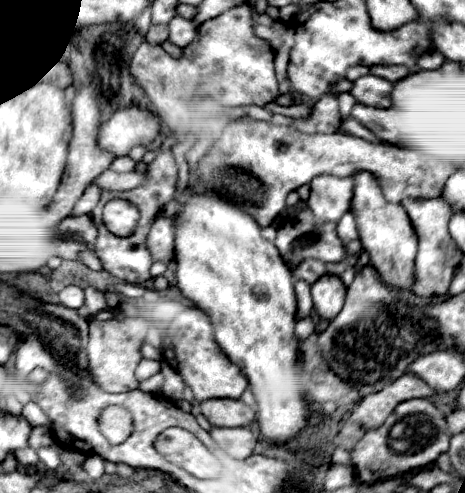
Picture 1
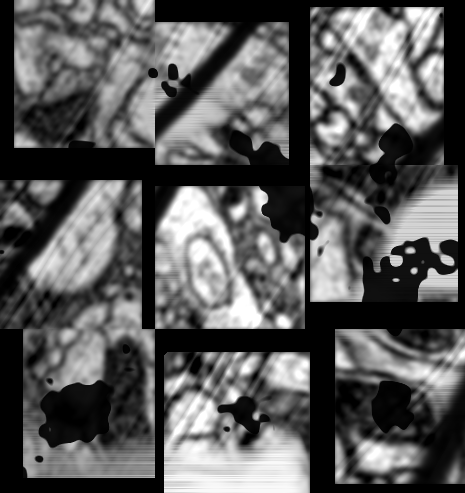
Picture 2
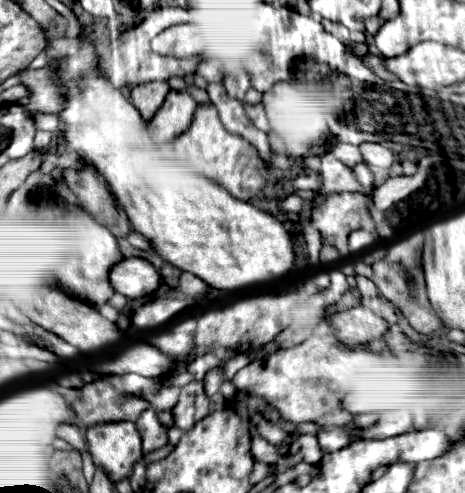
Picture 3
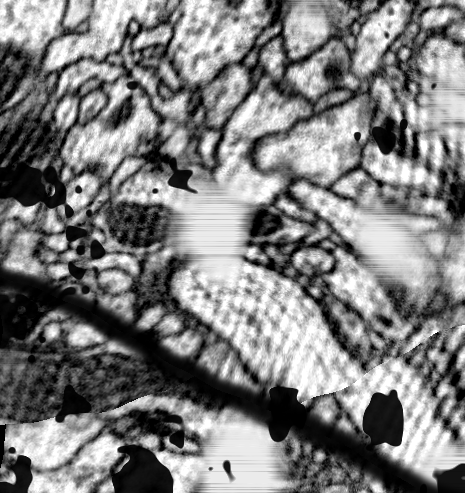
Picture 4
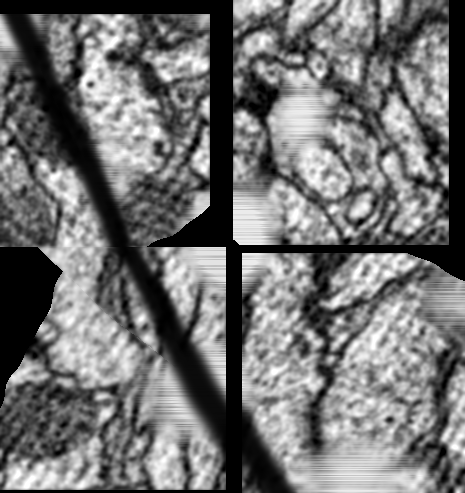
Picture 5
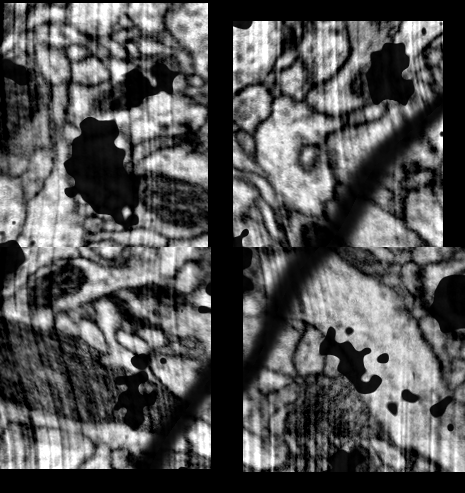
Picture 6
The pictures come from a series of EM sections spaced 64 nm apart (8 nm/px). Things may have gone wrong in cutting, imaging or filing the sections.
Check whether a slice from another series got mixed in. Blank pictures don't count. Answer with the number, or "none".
5

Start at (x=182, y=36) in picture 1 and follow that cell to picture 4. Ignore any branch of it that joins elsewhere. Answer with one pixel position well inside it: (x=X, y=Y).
(x=88, y=107)

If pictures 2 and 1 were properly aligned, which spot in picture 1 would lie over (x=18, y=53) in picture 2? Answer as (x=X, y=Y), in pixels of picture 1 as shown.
(x=179, y=73)

